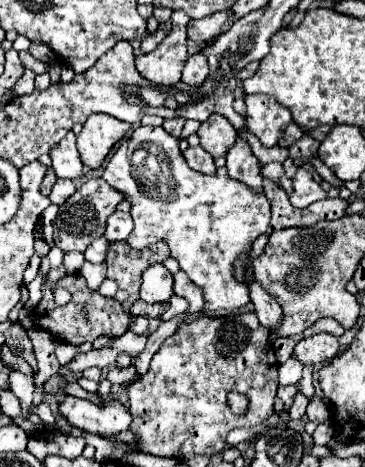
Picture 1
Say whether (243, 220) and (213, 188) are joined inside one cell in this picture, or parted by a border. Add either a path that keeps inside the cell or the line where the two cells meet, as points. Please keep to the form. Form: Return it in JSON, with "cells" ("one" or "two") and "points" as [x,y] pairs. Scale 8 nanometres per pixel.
{"cells":"one","points":[[228,204]]}

